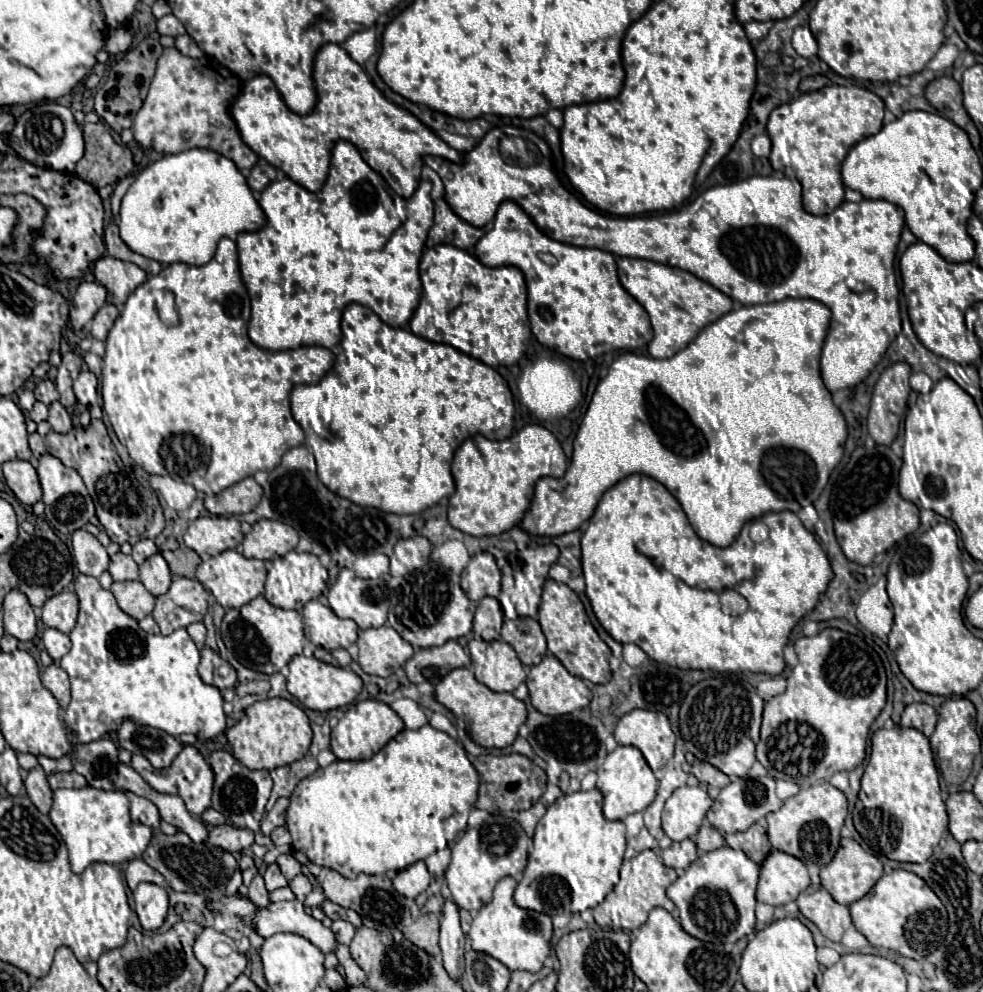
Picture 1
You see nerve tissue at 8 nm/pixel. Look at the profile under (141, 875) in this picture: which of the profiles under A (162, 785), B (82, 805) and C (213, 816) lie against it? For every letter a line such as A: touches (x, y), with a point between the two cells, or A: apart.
A: apart
B: touches (132, 859)
C: apart

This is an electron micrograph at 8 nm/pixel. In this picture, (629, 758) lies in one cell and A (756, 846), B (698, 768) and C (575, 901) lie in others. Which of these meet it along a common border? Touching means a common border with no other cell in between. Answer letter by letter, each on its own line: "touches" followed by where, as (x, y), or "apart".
A: apart
B: apart
C: touches (601, 807)

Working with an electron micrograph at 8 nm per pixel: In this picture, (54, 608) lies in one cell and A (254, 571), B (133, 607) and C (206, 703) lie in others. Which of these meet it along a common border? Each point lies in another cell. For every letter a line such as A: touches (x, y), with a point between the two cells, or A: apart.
A: apart
B: apart
C: touches (77, 609)

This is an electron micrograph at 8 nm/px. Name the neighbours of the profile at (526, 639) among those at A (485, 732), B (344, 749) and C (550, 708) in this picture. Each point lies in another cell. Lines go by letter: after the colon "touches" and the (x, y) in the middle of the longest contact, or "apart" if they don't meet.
A: apart
B: apart
C: touches (537, 661)

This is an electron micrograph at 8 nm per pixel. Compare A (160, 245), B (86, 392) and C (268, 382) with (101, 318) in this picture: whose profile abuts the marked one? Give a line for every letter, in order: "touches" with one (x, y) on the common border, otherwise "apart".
A: apart
B: apart
C: touches (112, 325)

